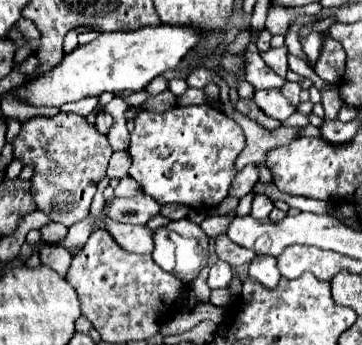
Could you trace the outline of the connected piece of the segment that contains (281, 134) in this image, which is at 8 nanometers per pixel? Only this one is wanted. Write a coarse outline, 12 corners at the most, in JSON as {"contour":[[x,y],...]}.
{"contour":[[232,102],[222,110],[246,136],[236,168],[264,164],[264,154],[296,138],[298,128],[266,130],[240,114]]}

